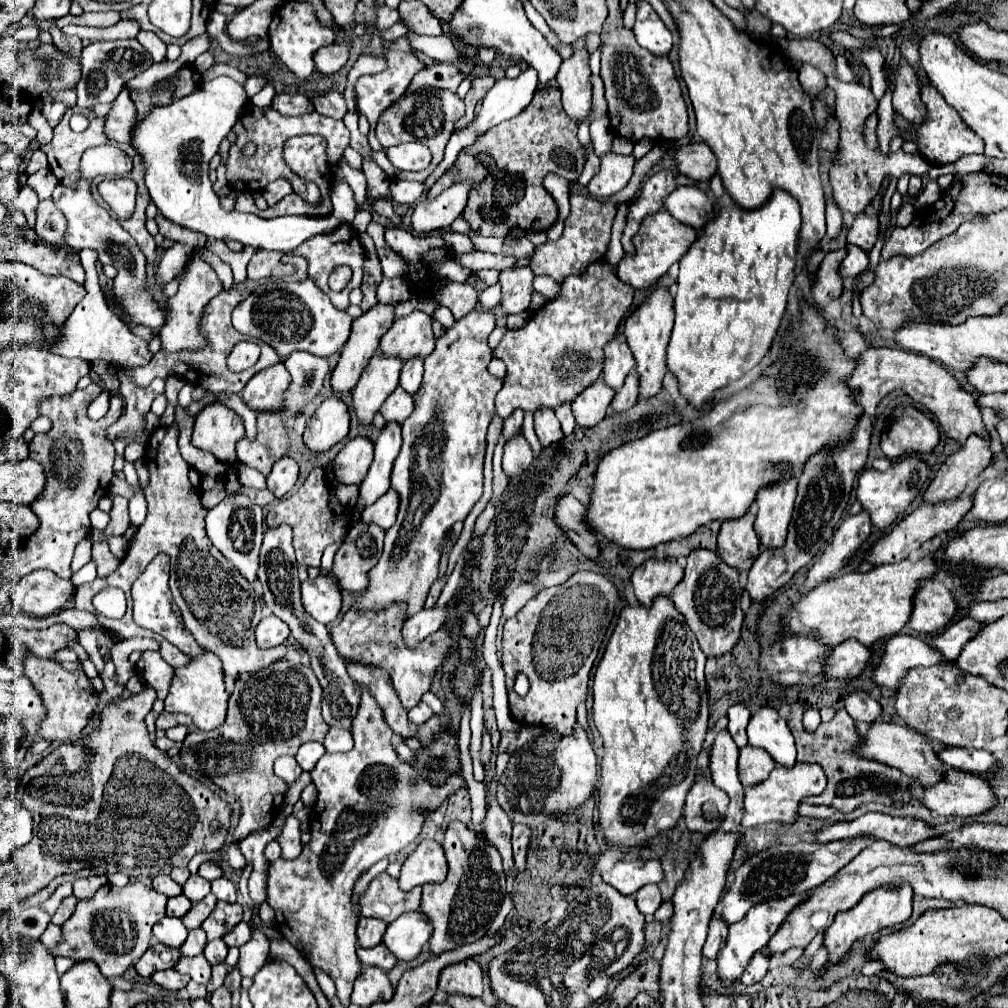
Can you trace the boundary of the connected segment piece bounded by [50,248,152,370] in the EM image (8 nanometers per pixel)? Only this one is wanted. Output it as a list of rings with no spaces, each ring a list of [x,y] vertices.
[[[84,248],[80,252],[82,258],[82,266],[86,270],[86,296],[80,300],[80,304],[74,308],[74,312],[68,316],[66,324],[62,326],[62,338],[50,348],[54,354],[60,356],[72,356],[72,358],[84,358],[88,362],[94,360],[106,360],[112,366],[120,366],[120,368],[138,368],[150,362],[152,354],[148,350],[148,344],[144,340],[140,340],[138,336],[134,336],[126,324],[108,308],[108,302],[104,298],[104,292],[98,284],[98,270],[96,270],[96,262],[98,256],[96,252]]]

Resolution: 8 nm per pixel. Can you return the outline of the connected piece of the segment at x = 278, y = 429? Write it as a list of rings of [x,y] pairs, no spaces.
[[[278,412],[258,414],[258,434],[256,440],[244,436],[236,444],[238,460],[260,470],[264,476],[272,470],[274,462],[288,452],[288,430]]]

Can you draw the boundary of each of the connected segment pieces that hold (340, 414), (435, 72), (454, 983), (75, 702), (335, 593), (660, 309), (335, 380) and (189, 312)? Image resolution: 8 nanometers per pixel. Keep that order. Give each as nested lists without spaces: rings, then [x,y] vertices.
[[[326,398],[306,424],[304,442],[314,452],[324,452],[346,438],[350,428],[348,406],[340,398]]]
[[[463,55],[464,66],[460,64],[436,64],[430,68],[424,68],[422,72],[418,72],[412,80],[412,84],[408,86],[408,92],[404,96],[410,96],[412,92],[418,92],[422,88],[442,88],[442,90],[452,90],[456,92],[456,88],[460,86],[460,82],[464,80],[464,76],[471,73],[476,63],[472,59]]]
[[[474,958],[450,964],[440,972],[438,988],[444,994],[464,994],[464,996],[480,998],[484,992],[482,968]]]
[[[32,652],[26,654],[24,658],[24,675],[34,684],[34,688],[40,692],[46,708],[46,718],[38,724],[38,738],[40,740],[72,740],[78,736],[78,732],[86,726],[94,706],[98,692],[92,688],[88,676],[78,670],[78,672],[68,672],[64,670],[58,662],[54,660],[40,660],[38,656],[32,656]]]
[[[318,576],[302,582],[304,610],[322,624],[332,624],[342,608],[342,588],[336,576]]]
[[[656,288],[652,294],[648,294],[642,300],[642,304],[634,312],[630,312],[630,316],[624,322],[624,336],[636,358],[636,372],[640,374],[642,398],[656,396],[658,390],[662,388],[662,378],[666,374],[666,348],[668,348],[672,324],[674,324],[674,298],[668,288]]]
[[[376,304],[372,306],[366,314],[362,314],[360,318],[354,320],[352,324],[352,334],[348,338],[348,342],[344,344],[342,348],[342,356],[340,356],[340,362],[336,364],[334,372],[332,372],[332,378],[330,378],[330,384],[334,388],[334,392],[348,392],[356,386],[362,370],[366,368],[370,356],[378,350],[378,344],[380,344],[380,338],[384,336],[384,332],[392,326],[392,322],[396,320],[394,316],[394,304]]]
[[[196,254],[188,260],[184,274],[180,278],[180,288],[176,292],[176,296],[168,298],[168,322],[162,326],[160,330],[160,340],[162,340],[162,350],[164,352],[198,352],[204,348],[204,344],[208,344],[208,340],[204,340],[204,332],[200,328],[200,314],[204,310],[204,306],[222,290],[222,282],[218,280],[216,272],[210,268],[208,262],[200,260]]]

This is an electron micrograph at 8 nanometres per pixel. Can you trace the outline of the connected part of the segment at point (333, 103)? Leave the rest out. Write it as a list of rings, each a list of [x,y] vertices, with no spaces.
[[[326,92],[326,94],[318,94],[314,96],[312,100],[314,104],[314,110],[324,114],[324,116],[330,116],[330,118],[344,118],[344,114],[348,112],[346,108],[346,100],[344,100],[344,94],[342,92]]]

